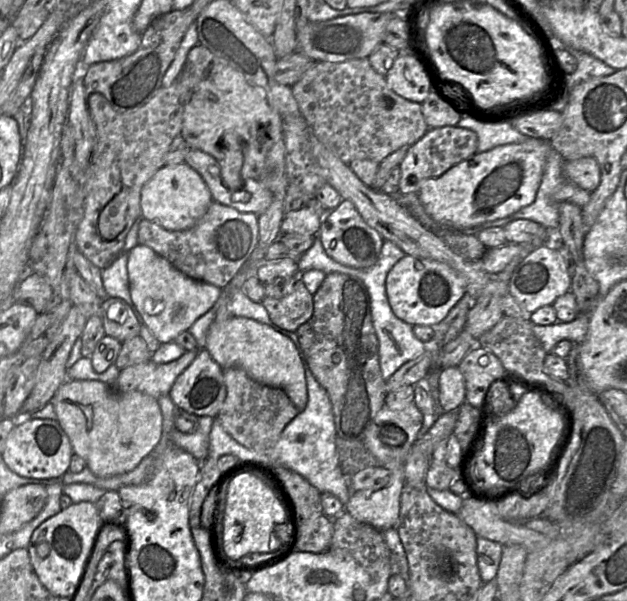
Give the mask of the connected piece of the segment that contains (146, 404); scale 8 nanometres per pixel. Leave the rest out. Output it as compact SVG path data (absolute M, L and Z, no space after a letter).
M66 379L50 403L69 438L73 453L80 456L86 467L98 477L133 470L156 447L162 436L158 400L140 391L117 393L101 381Z

